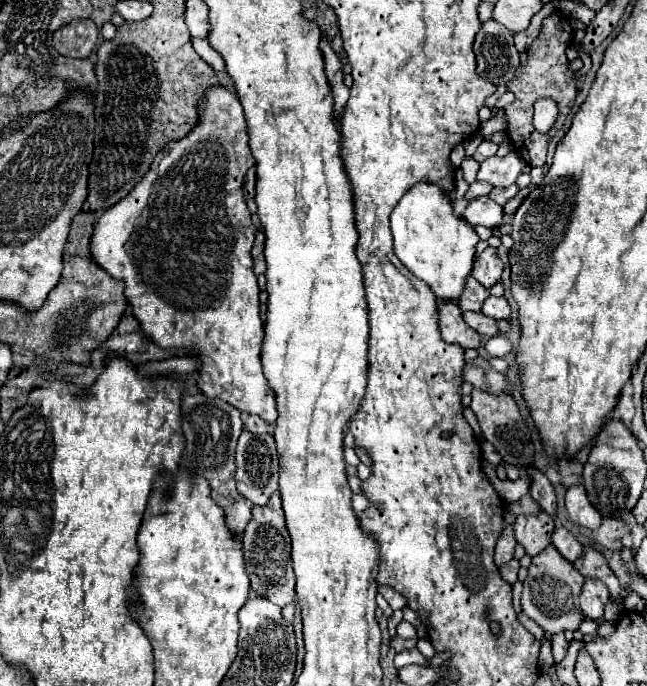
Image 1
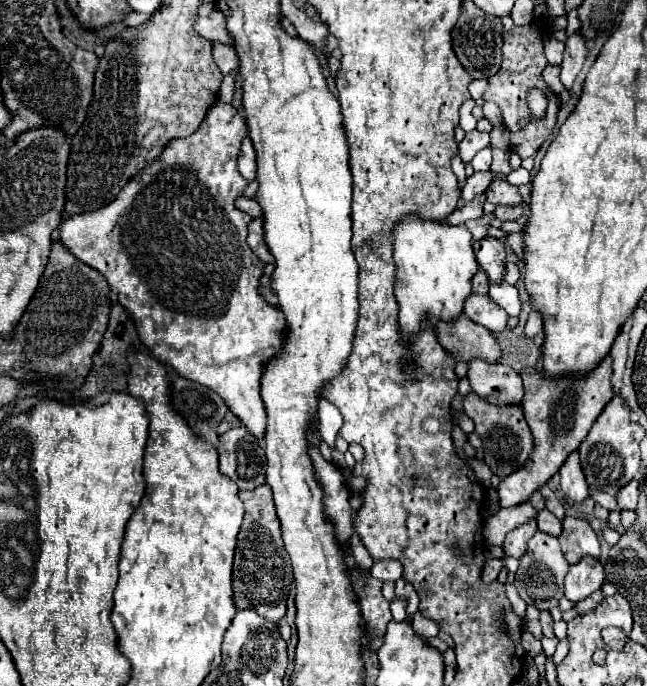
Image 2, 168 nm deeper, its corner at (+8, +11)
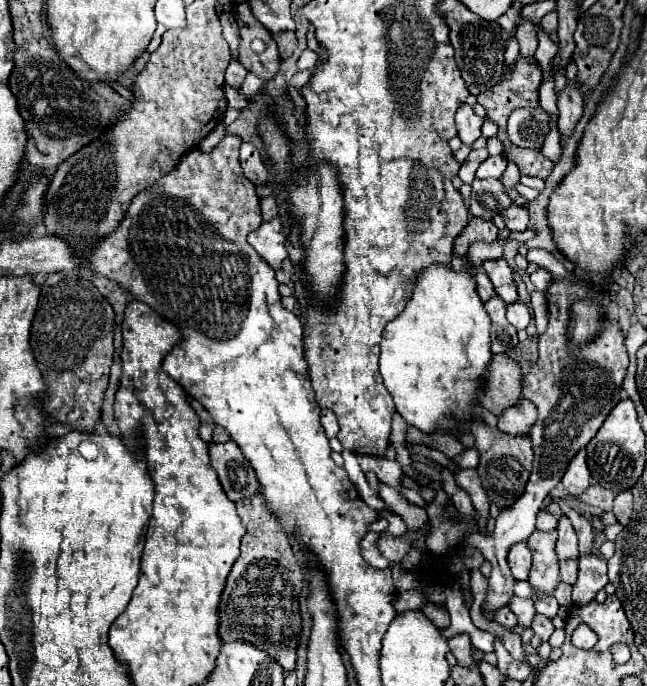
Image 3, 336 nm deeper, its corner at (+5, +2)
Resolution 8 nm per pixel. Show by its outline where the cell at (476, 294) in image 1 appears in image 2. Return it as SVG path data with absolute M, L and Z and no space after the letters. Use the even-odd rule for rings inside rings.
M478 272L476 276L474 276L474 280L472 280L472 288L474 288L474 292L476 294L486 294L488 292L488 276L486 276L486 272Z

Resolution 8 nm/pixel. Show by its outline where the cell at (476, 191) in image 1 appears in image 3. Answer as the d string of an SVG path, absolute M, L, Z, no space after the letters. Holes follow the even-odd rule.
M475 179L469 211L477 217L491 217L511 203L499 179Z

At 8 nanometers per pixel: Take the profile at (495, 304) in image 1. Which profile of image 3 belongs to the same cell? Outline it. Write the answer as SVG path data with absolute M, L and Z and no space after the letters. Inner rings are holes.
M515 301L515 303L509 303L507 305L507 319L511 325L515 325L517 329L527 329L529 325L529 307L523 305L521 301Z

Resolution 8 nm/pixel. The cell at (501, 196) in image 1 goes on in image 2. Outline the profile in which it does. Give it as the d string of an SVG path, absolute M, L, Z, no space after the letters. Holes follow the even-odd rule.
M494 180L486 192L488 202L496 204L496 206L522 206L524 198L518 192L516 186L508 184L506 180Z

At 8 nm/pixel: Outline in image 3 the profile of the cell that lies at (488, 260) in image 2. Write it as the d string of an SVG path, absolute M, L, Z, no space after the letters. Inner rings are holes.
M503 257L501 259L493 259L493 261L485 261L483 263L483 271L489 275L497 295L505 303L517 301L517 289L515 289L515 281L513 281L513 271L511 271L509 263Z

